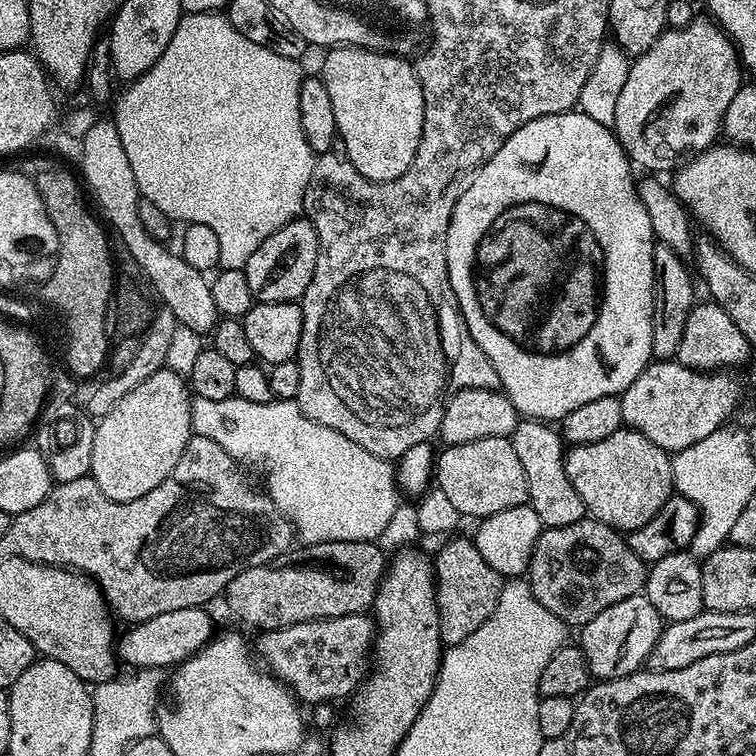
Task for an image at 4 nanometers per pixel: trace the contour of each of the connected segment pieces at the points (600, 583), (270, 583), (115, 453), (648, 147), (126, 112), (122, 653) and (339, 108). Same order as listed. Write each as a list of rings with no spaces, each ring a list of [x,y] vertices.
[[[585,518],[570,526],[544,528],[541,531],[528,563],[526,579],[532,587],[534,598],[538,598],[538,602],[542,602],[550,614],[554,614],[566,626],[582,626],[590,622],[594,614],[602,614],[606,606],[614,606],[614,602],[622,602],[622,598],[637,595],[644,586],[646,564],[638,554],[634,554],[627,539],[616,529],[600,520]]]
[[[328,541],[321,544],[309,544],[301,547],[301,552],[293,560],[281,559],[271,564],[259,564],[242,570],[222,593],[222,600],[244,624],[255,630],[285,628],[298,622],[325,620],[346,614],[367,613],[375,605],[376,591],[386,571],[386,555],[379,548],[379,543],[364,541]]]
[[[167,366],[160,368],[150,378],[134,386],[128,394],[112,410],[99,417],[92,447],[92,471],[94,482],[98,482],[98,490],[106,494],[114,502],[134,502],[134,498],[142,498],[142,494],[150,494],[158,482],[172,475],[174,466],[178,466],[178,458],[193,436],[192,402],[194,396],[190,385],[179,372],[172,372]]]
[[[711,18],[691,20],[684,28],[668,28],[644,52],[629,63],[626,83],[618,97],[617,113],[612,128],[624,147],[629,161],[648,174],[671,173],[677,167],[679,152],[695,154],[713,147],[721,135],[726,110],[742,83],[740,53],[723,28]]]
[[[189,12],[181,15],[178,30],[174,30],[174,38],[170,38],[170,46],[162,50],[162,58],[150,66],[141,76],[127,85],[128,88],[115,101],[116,113],[114,119],[118,138],[122,138],[122,147],[126,150],[126,159],[130,162],[130,170],[134,170],[134,182],[138,186],[144,200],[154,202],[162,214],[166,214],[173,222],[184,220],[185,225],[201,224],[210,226],[218,238],[218,254],[220,268],[244,268],[250,262],[250,254],[291,220],[297,219],[304,212],[304,195],[310,182],[314,154],[306,142],[306,134],[302,134],[302,118],[298,118],[298,90],[305,78],[300,72],[300,60],[282,58],[282,54],[274,54],[274,50],[266,50],[266,46],[258,46],[258,42],[250,42],[230,26],[227,15],[220,12]]]
[[[207,607],[170,610],[166,614],[157,614],[155,618],[146,618],[140,624],[133,624],[128,633],[118,640],[118,656],[121,661],[133,664],[133,669],[164,668],[187,660],[198,650],[202,650],[213,639],[212,616]]]
[[[332,46],[325,52],[322,79],[334,106],[336,135],[343,155],[358,174],[379,184],[406,174],[410,162],[414,162],[424,125],[422,86],[413,61],[351,46]]]

